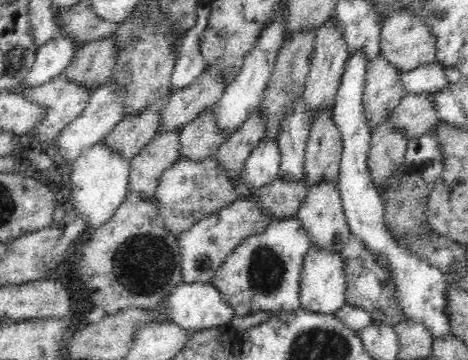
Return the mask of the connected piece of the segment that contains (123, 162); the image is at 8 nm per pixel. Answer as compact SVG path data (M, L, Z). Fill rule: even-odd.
M104 142L87 148L77 157L72 167L70 181L73 187L72 205L84 219L86 230L100 228L117 212L129 193L129 159L113 152Z

